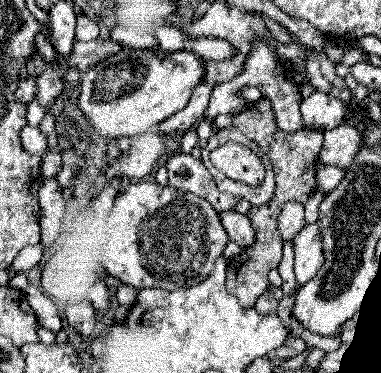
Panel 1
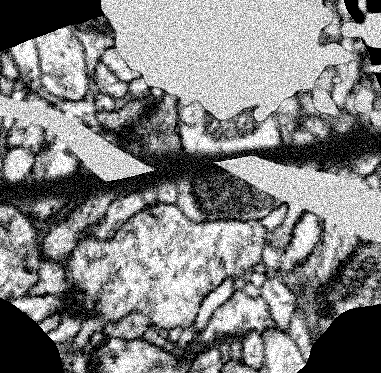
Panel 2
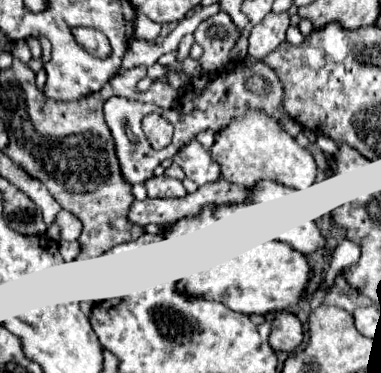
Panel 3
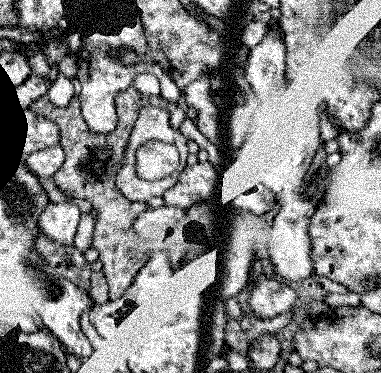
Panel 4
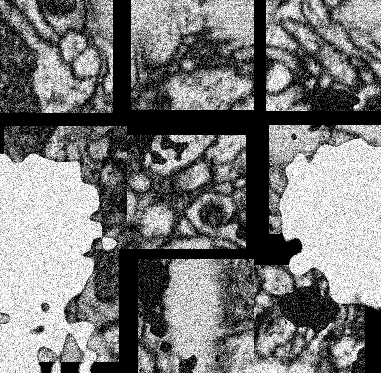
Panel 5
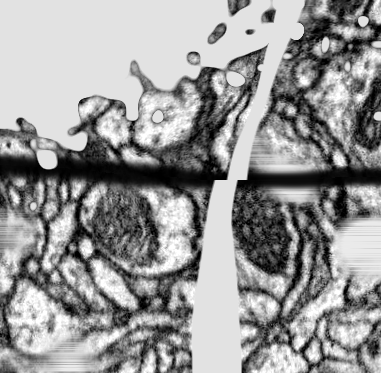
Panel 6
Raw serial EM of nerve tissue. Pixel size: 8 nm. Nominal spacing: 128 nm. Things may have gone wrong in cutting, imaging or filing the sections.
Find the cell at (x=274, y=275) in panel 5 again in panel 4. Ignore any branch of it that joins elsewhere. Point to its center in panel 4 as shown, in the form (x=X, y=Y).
(x=156, y=223)

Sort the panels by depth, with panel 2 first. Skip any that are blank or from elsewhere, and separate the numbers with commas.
2, 6, 5, 1, 4, 3

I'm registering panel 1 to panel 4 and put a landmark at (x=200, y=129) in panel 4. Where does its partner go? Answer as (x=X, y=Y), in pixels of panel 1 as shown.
(x=184, y=131)

